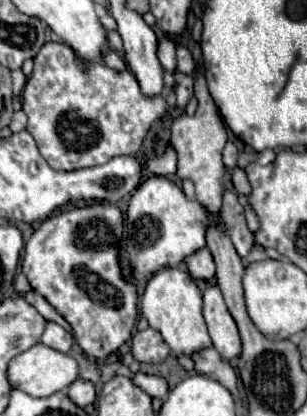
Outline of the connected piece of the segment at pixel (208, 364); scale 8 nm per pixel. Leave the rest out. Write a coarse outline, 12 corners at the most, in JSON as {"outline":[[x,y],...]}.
{"outline":[[215,347],[191,355],[195,371],[217,379],[237,399],[233,367]]}

